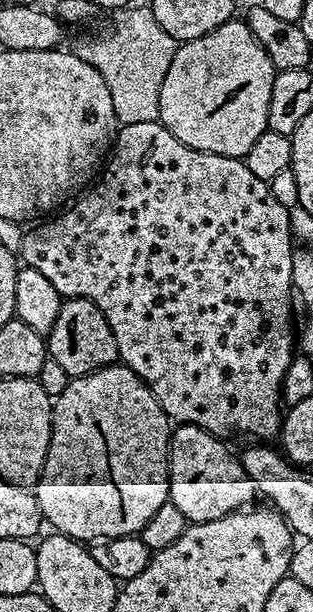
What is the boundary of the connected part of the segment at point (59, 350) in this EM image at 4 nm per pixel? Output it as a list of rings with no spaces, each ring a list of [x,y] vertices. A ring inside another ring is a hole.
[[[81,297],[65,300],[58,311],[58,319],[54,327],[46,335],[50,360],[58,363],[67,371],[69,378],[84,377],[107,365],[117,364],[116,340],[114,331],[110,331],[110,323],[106,323],[106,315]]]

